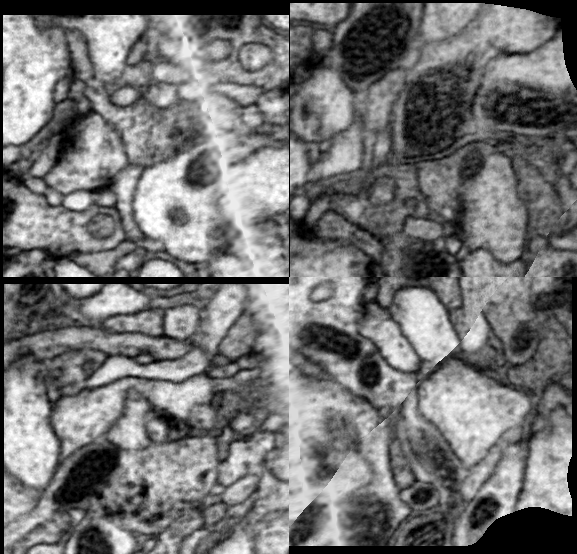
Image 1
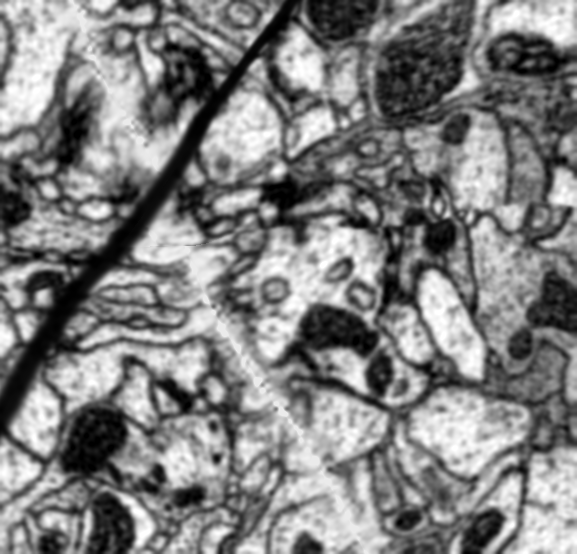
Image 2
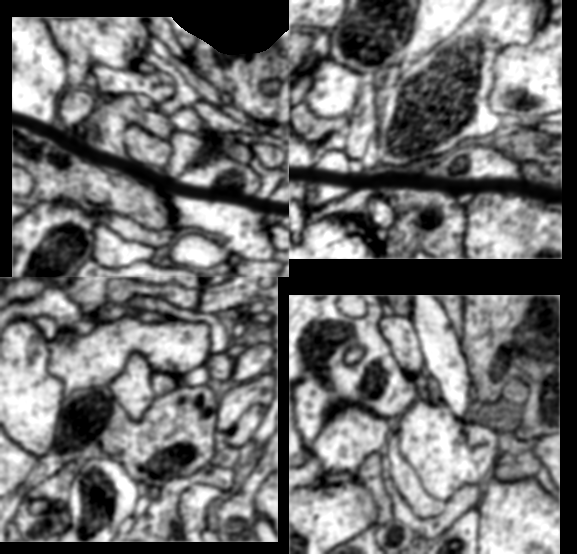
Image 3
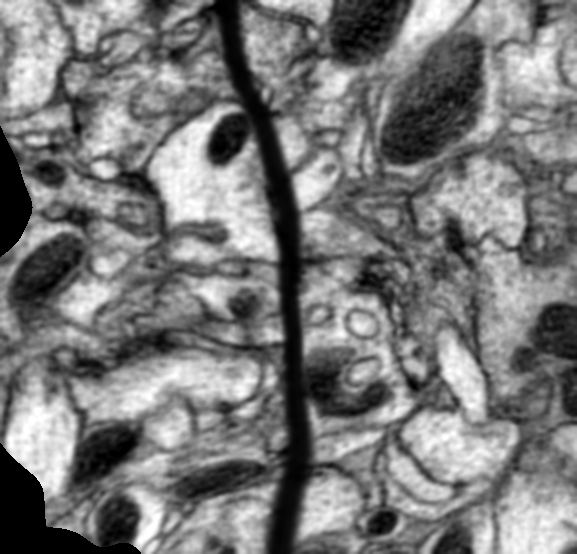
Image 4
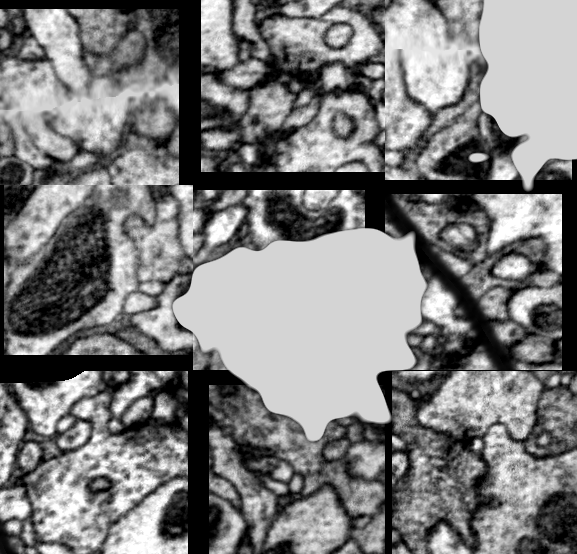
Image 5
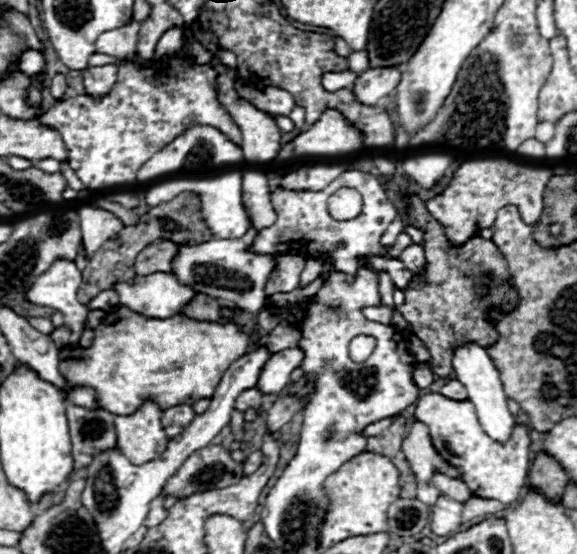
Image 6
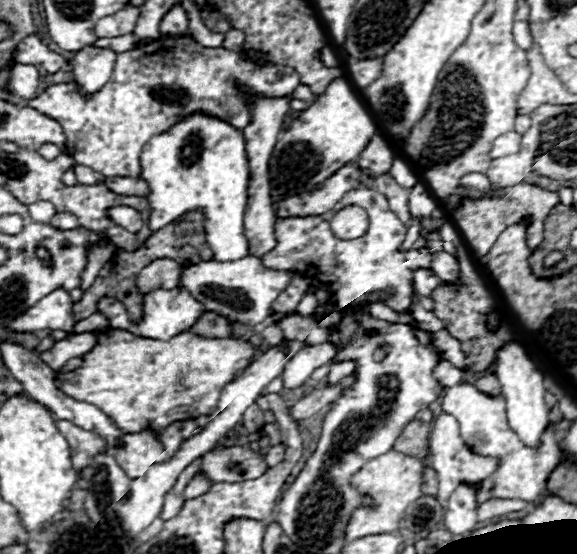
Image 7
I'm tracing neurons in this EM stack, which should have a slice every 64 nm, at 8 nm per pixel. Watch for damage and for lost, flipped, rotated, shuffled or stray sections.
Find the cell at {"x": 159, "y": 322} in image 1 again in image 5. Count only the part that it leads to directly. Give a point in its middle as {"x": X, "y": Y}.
{"x": 493, "y": 306}

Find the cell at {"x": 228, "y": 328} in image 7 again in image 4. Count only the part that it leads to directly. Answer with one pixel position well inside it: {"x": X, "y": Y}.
{"x": 233, "y": 334}

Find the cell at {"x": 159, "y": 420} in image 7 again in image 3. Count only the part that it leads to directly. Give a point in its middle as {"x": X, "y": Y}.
{"x": 177, "y": 347}

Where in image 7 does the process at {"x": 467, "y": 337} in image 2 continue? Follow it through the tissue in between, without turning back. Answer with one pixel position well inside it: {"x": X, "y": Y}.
{"x": 522, "y": 387}

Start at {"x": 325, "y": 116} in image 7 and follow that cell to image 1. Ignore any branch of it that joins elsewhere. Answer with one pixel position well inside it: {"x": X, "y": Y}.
{"x": 270, "y": 182}

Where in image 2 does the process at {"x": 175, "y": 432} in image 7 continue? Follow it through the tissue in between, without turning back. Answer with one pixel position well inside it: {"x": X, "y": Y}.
{"x": 166, "y": 403}

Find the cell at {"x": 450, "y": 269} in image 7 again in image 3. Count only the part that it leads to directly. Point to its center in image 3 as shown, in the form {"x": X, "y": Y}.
{"x": 384, "y": 217}

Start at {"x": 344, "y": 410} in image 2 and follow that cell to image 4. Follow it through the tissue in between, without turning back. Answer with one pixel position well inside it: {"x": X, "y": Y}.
{"x": 331, "y": 449}

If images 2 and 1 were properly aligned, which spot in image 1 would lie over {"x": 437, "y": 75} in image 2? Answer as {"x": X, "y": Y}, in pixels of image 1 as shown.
{"x": 453, "y": 119}

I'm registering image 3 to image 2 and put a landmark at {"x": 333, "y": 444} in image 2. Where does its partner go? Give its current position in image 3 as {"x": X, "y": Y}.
{"x": 336, "y": 448}

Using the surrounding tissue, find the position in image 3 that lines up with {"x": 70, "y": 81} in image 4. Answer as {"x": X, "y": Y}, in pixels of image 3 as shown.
{"x": 64, "y": 108}

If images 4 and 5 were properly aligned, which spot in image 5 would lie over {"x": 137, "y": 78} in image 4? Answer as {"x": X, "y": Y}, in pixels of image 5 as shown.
{"x": 90, "y": 459}

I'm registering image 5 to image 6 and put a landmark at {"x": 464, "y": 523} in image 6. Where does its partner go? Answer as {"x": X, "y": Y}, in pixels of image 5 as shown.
{"x": 67, "y": 179}

